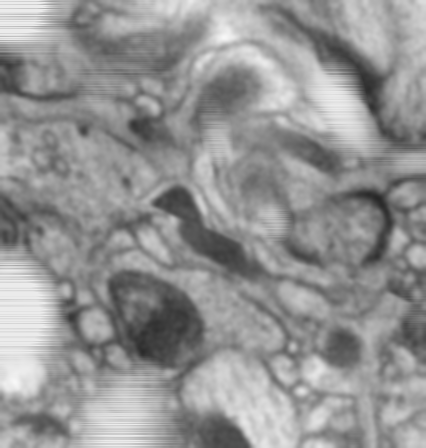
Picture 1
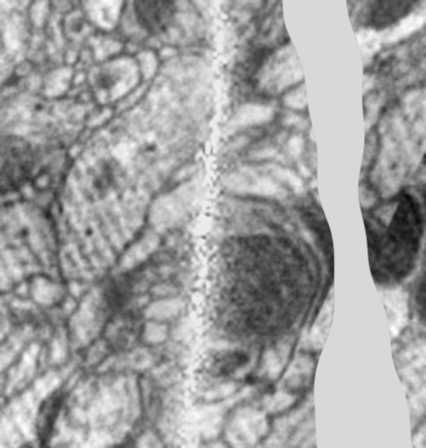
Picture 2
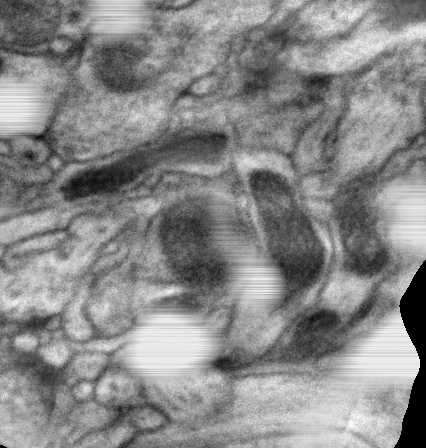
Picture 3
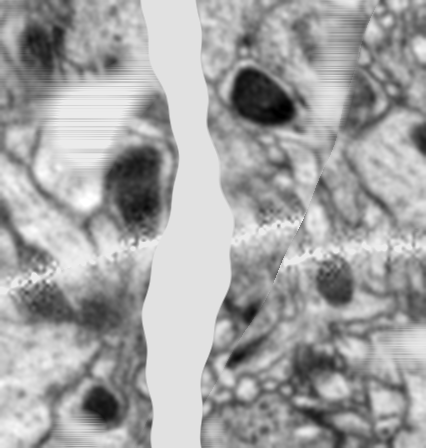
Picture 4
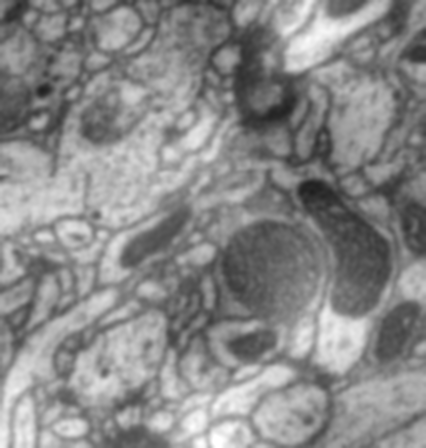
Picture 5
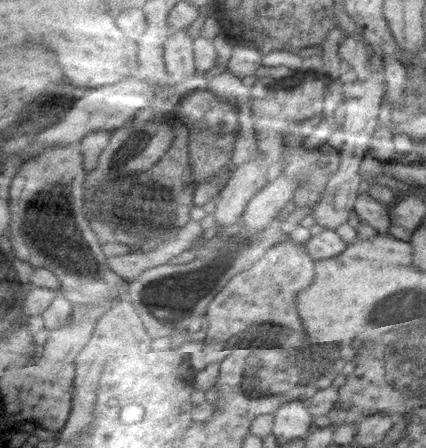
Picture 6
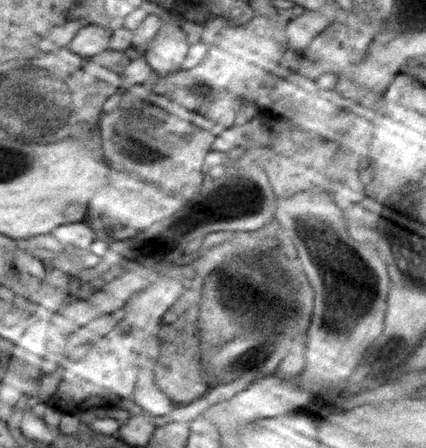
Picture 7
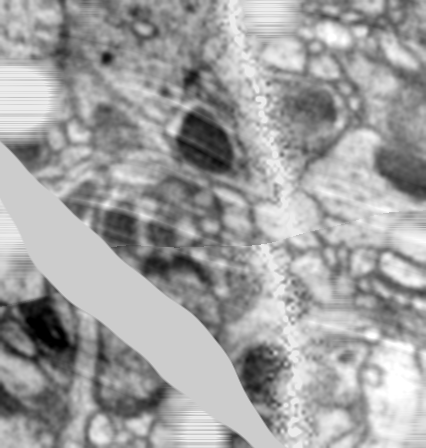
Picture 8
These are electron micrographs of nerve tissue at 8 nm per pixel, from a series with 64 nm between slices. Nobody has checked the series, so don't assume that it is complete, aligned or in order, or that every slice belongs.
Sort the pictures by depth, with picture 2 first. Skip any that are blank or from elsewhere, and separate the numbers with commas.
2, 5, 3, 7, 6, 1, 8, 4

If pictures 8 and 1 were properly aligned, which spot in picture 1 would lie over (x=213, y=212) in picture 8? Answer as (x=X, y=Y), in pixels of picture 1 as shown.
(x=242, y=228)

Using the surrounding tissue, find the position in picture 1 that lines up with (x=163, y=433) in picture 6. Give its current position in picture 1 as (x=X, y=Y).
(x=62, y=203)

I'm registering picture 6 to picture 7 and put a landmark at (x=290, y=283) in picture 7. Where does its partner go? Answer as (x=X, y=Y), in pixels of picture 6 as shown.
(x=108, y=219)

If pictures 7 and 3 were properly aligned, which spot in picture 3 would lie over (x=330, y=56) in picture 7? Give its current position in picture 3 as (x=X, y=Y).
(x=321, y=23)

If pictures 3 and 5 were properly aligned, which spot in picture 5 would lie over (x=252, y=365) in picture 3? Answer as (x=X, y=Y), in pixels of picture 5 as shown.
(x=351, y=372)

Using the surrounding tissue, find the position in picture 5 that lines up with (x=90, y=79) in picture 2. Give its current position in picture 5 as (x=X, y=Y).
(x=90, y=24)

